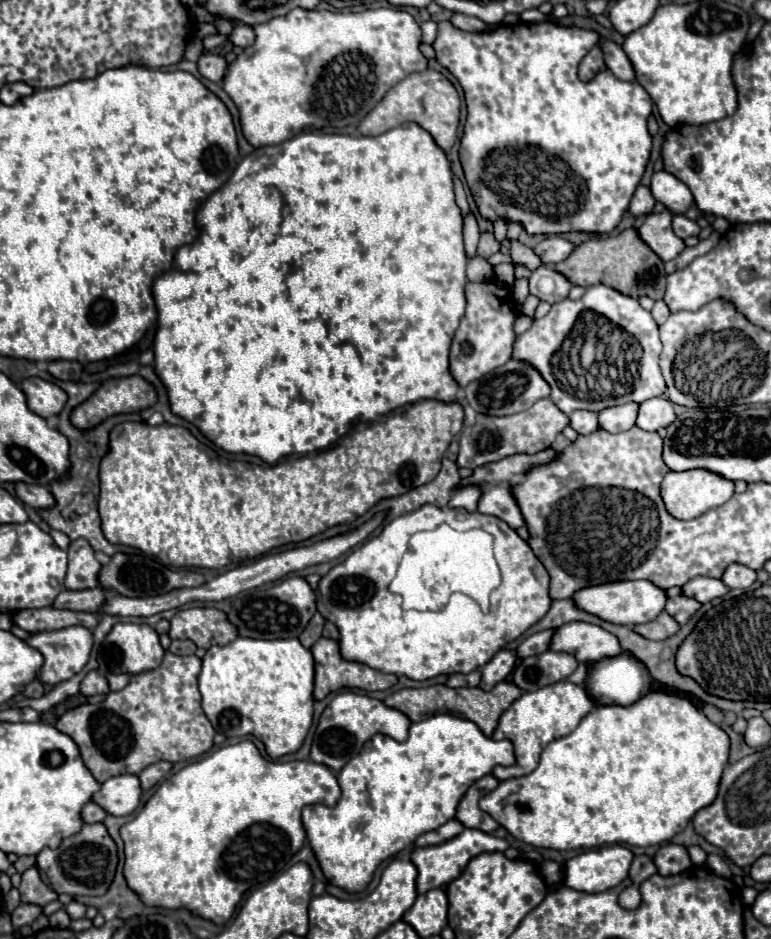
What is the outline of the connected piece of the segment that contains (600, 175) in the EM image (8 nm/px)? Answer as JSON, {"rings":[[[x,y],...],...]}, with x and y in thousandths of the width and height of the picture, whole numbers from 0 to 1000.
{"rings":[[[581,21],[568,23],[568,38],[560,47],[565,53],[565,64],[581,72],[581,77],[597,87],[604,104],[604,132],[602,143],[597,149],[597,173],[602,179],[602,187],[607,194],[607,200],[615,209],[615,215],[620,219],[620,226],[625,232],[643,236],[643,234],[659,234],[664,239],[674,239],[685,249],[737,249],[737,247],[773,247],[773,249],[791,249],[802,236],[807,234],[807,226],[812,226],[815,215],[830,196],[830,190],[838,181],[843,158],[846,158],[846,145],[840,141],[840,124],[846,121],[846,104],[840,98],[825,89],[802,85],[791,75],[776,77],[765,87],[755,87],[750,83],[750,70],[757,62],[757,58],[765,55],[776,47],[776,36],[768,32],[755,32],[744,28],[724,28],[719,23],[698,23],[698,26],[659,26],[630,34],[602,34],[589,30]]]}

